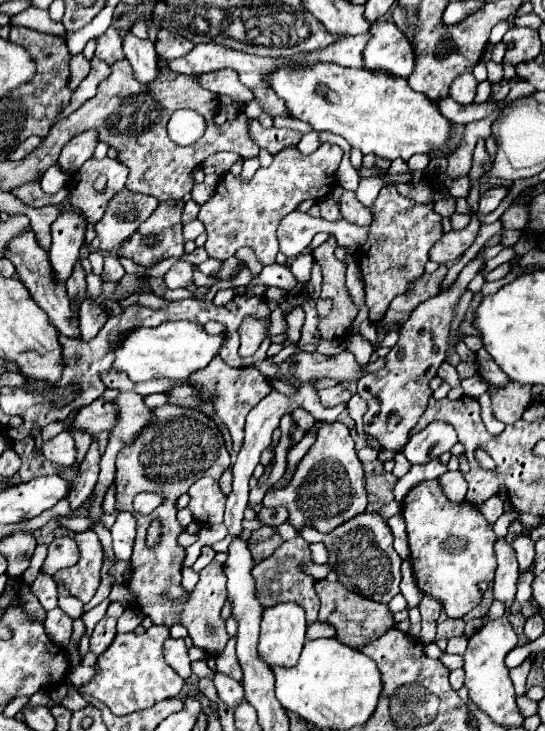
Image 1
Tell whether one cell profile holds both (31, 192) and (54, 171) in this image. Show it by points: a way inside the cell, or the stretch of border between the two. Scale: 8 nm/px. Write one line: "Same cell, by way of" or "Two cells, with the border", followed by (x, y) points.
Two cells, with the border (40, 181), (40, 185), (43, 191), (48, 193), (48, 195), (53, 195), (53, 193), (57, 193), (57, 191), (61, 191), (61, 189), (67, 187)

